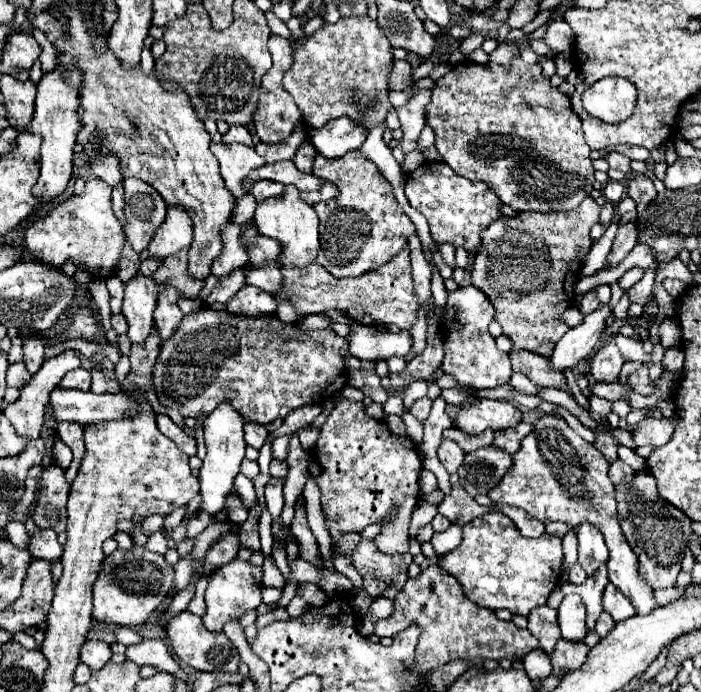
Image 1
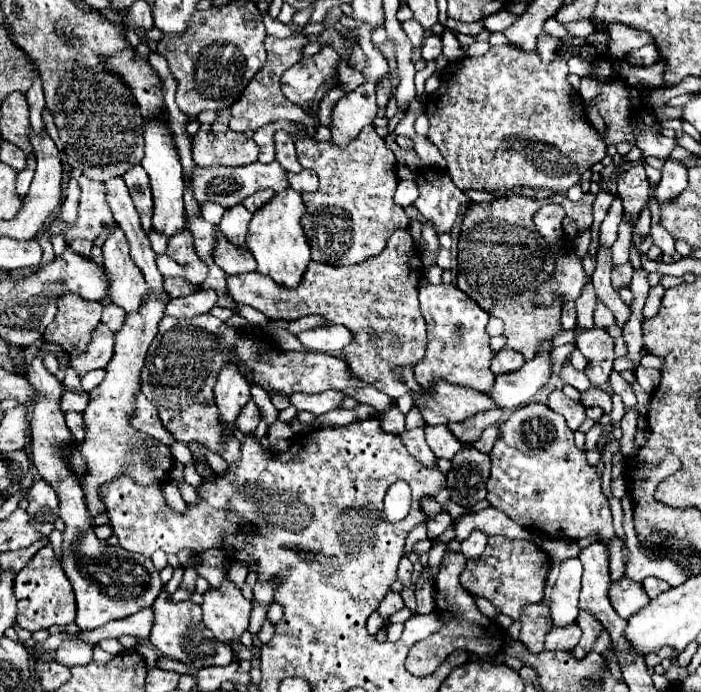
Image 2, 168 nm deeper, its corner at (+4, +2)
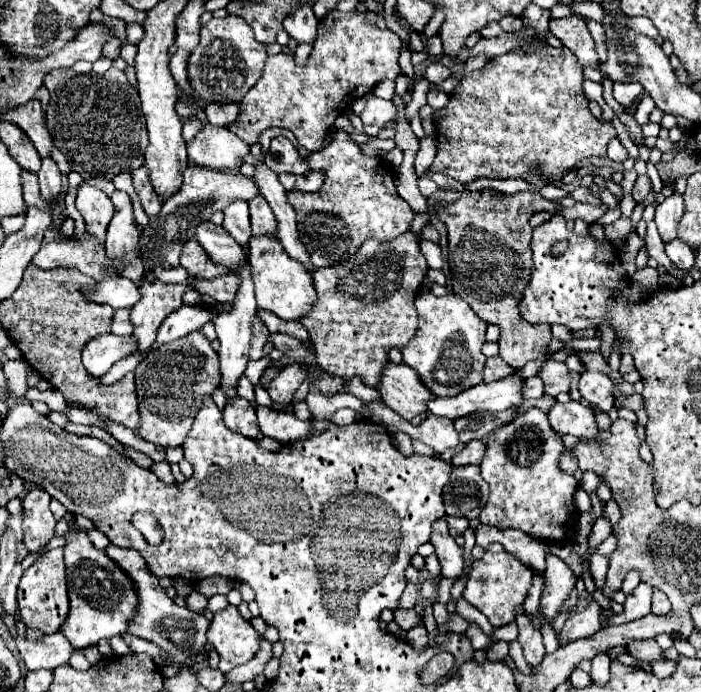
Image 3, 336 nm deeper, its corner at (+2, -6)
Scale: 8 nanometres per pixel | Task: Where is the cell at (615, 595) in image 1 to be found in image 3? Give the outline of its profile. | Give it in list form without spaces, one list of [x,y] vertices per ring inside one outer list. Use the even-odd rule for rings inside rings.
[[[641,582],[625,600],[623,608],[625,612],[623,614],[615,614],[615,622],[611,622],[611,626],[615,624],[625,624],[625,622],[631,622],[631,620],[637,620],[637,618],[643,618],[651,612],[651,594],[653,594],[653,588],[647,586],[645,582]]]

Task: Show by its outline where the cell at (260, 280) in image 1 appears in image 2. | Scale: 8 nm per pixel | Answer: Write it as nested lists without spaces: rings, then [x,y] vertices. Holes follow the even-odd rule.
[[[217,232],[217,248],[215,248],[215,264],[225,270],[229,276],[245,274],[245,272],[255,272],[257,262],[253,262],[253,254],[249,254],[247,248],[237,248],[229,244],[221,232]]]

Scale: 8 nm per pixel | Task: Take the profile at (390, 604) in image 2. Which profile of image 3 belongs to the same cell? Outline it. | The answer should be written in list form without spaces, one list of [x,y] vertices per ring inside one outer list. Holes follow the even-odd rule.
[[[395,610],[395,622],[401,626],[401,630],[411,630],[419,624],[423,624],[423,618],[415,610]]]

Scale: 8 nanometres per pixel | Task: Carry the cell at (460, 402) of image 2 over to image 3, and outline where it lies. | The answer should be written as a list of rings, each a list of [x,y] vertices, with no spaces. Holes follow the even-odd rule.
[[[387,362],[387,368],[383,368],[375,388],[379,388],[379,394],[383,394],[383,402],[407,420],[417,414],[427,414],[427,398],[433,398],[431,392],[421,384],[415,370],[405,364]]]

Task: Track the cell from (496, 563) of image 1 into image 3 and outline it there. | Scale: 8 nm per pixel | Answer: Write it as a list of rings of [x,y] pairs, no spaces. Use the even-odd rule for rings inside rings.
[[[491,544],[485,548],[485,556],[473,562],[473,568],[469,572],[463,590],[463,598],[471,602],[479,612],[483,612],[493,628],[499,628],[515,620],[515,606],[523,604],[523,600],[527,598],[527,592],[531,588],[531,578],[533,574],[529,566],[525,566],[513,554],[505,552],[503,546]]]

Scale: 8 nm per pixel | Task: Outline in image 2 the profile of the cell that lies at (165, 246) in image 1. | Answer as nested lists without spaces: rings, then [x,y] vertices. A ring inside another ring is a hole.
[[[149,122],[145,128],[145,156],[141,160],[141,166],[151,178],[151,190],[155,200],[155,212],[153,212],[153,230],[159,234],[165,234],[171,238],[173,234],[181,232],[185,228],[185,208],[183,208],[183,168],[179,162],[179,154],[173,144],[173,136],[165,122]]]

